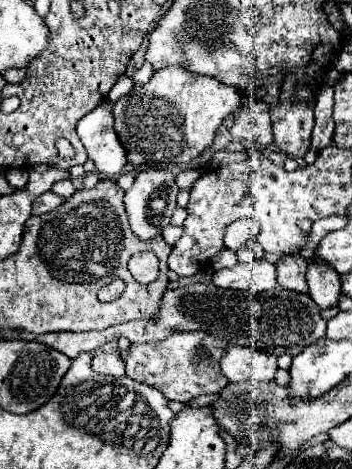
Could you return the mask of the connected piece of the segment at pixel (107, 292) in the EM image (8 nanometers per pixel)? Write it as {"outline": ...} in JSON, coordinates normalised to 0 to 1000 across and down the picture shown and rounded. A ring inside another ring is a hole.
{"outline":[[[330,593],[330,597],[313,601],[307,610],[295,610],[295,614],[276,625],[276,633],[281,640],[330,640],[330,635],[349,625],[352,614],[355,603],[341,593]]]}

